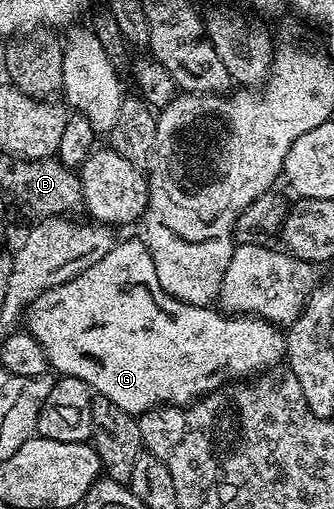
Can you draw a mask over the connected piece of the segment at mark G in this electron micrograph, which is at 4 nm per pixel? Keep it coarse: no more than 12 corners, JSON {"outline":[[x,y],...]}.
{"outline":[[142,239],[30,304],[132,414],[274,369],[284,333],[168,296]]}

